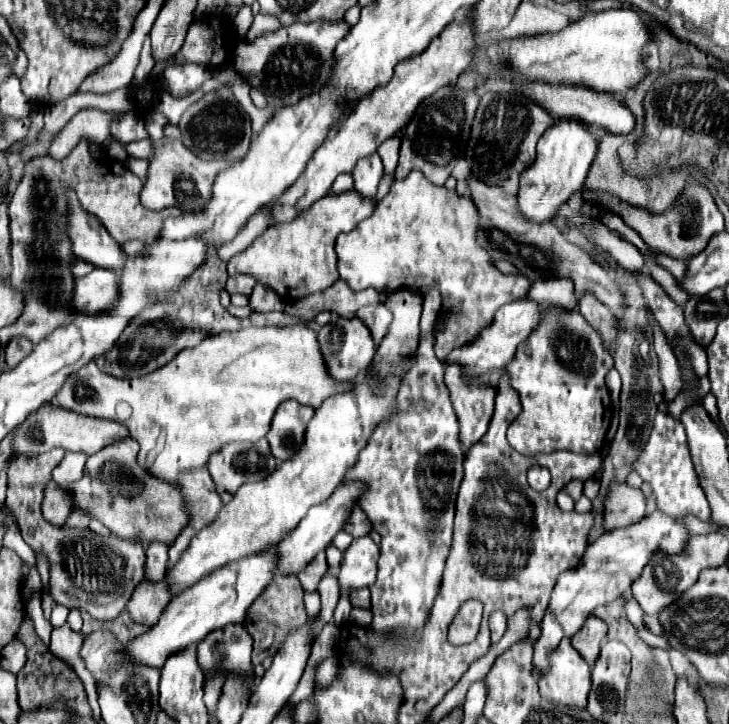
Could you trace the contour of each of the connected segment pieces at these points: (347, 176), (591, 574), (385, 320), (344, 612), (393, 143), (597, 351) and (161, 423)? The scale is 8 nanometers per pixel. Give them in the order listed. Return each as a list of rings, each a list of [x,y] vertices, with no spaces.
[[[341,173],[335,183],[333,183],[333,191],[335,193],[345,193],[345,191],[351,191],[353,189],[353,177],[351,173]]]
[[[659,511],[643,517],[639,523],[633,523],[625,529],[613,529],[601,535],[597,541],[589,545],[585,551],[585,557],[581,559],[581,565],[575,569],[567,569],[559,575],[549,607],[545,611],[545,617],[541,621],[541,635],[533,645],[533,665],[535,665],[535,677],[539,679],[543,669],[549,667],[549,655],[563,637],[573,637],[585,619],[593,613],[595,607],[607,605],[629,591],[635,579],[639,579],[643,567],[649,563],[651,555],[657,551],[665,553],[683,553],[689,541],[689,529],[683,521],[685,517],[667,517]]]
[[[367,305],[357,311],[357,317],[371,329],[373,339],[379,343],[391,323],[391,313],[385,305]]]
[[[369,535],[353,539],[349,549],[343,553],[341,573],[339,573],[341,599],[335,609],[337,625],[349,619],[351,611],[349,589],[361,589],[361,587],[373,585],[375,573],[377,573],[377,559],[379,559],[379,547]]]
[[[393,135],[393,137],[389,137],[389,141],[385,141],[377,149],[377,153],[381,153],[381,159],[383,159],[383,165],[385,165],[385,173],[393,173],[393,169],[397,167],[399,147],[401,147],[401,135]]]
[[[551,309],[533,337],[517,349],[515,359],[505,369],[487,375],[487,381],[497,387],[499,375],[507,371],[521,397],[523,411],[508,428],[509,445],[521,455],[555,453],[557,449],[585,455],[601,451],[613,405],[609,389],[599,379],[605,379],[611,367],[613,357],[579,311],[561,313],[561,309]]]
[[[305,323],[285,327],[247,327],[241,331],[223,331],[219,335],[207,335],[197,347],[179,351],[167,365],[155,369],[139,379],[115,379],[103,373],[95,361],[89,361],[85,369],[75,373],[75,379],[67,379],[57,391],[55,399],[61,407],[85,413],[91,417],[103,417],[125,425],[139,441],[137,463],[151,475],[179,485],[183,471],[207,467],[209,457],[231,441],[259,441],[269,433],[275,409],[287,401],[297,399],[305,405],[319,407],[327,397],[349,391],[353,383],[343,383],[331,377],[329,367],[319,351],[317,333]]]

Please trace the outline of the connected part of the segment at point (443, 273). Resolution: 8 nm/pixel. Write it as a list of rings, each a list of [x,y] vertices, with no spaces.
[[[411,171],[405,179],[399,179],[393,183],[391,191],[381,199],[381,203],[377,205],[375,213],[361,221],[351,233],[345,233],[345,235],[339,235],[337,241],[335,241],[335,251],[337,251],[337,257],[339,257],[339,277],[343,281],[349,283],[351,289],[355,291],[361,291],[361,289],[367,289],[367,287],[375,287],[377,291],[381,293],[395,293],[397,289],[411,289],[411,291],[417,291],[417,293],[425,293],[431,285],[439,285],[439,291],[441,291],[441,309],[439,309],[439,325],[437,325],[437,333],[435,333],[435,355],[439,361],[445,363],[445,357],[457,349],[457,347],[463,347],[469,339],[473,339],[485,325],[489,325],[489,321],[493,321],[493,313],[497,313],[497,309],[505,303],[511,303],[511,301],[517,301],[517,299],[523,299],[527,295],[527,287],[529,287],[529,279],[523,275],[523,277],[513,277],[513,275],[503,275],[491,261],[491,255],[487,253],[487,249],[479,247],[477,243],[477,231],[479,231],[479,211],[477,211],[477,205],[475,201],[469,197],[469,195],[459,195],[455,189],[447,189],[445,185],[435,185],[431,183],[421,171]]]

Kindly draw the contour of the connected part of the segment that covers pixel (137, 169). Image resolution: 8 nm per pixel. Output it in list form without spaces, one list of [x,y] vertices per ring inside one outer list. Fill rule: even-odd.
[[[129,158],[127,161],[127,168],[133,171],[143,183],[147,180],[149,161],[147,159]]]

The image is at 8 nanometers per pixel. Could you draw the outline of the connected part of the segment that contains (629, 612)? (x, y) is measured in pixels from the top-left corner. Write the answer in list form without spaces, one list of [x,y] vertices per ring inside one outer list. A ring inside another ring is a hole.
[[[631,601],[631,603],[627,603],[627,609],[625,609],[625,615],[627,615],[627,619],[637,627],[637,629],[647,629],[645,627],[645,623],[643,623],[643,617],[645,617],[645,613],[643,613],[643,609],[641,609],[641,605],[637,605],[637,601]]]

